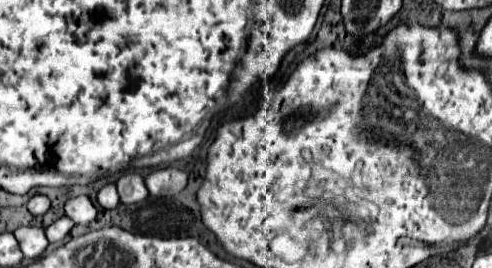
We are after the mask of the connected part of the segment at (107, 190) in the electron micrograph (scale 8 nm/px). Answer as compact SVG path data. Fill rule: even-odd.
M106 184L98 190L98 204L104 208L116 208L118 206L118 192L116 192L116 184Z

